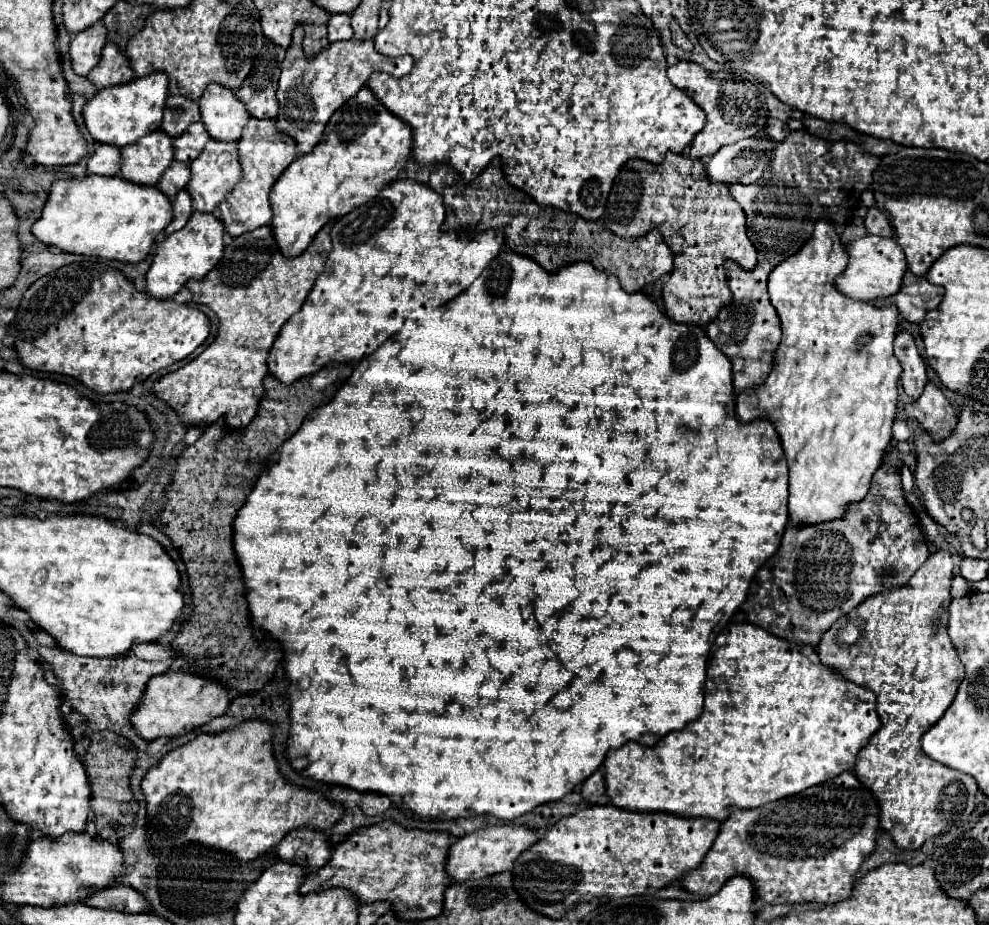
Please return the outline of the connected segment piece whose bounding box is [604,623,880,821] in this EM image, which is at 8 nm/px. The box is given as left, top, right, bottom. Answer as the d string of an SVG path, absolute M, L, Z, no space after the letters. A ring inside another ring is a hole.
M732 623L726 629L718 633L714 639L710 659L708 659L708 679L706 679L706 699L704 699L704 711L702 715L686 725L682 731L672 731L666 737L662 737L654 747L640 745L636 741L628 741L620 749L610 749L610 753L604 759L604 773L606 773L606 789L616 807L630 809L630 811L666 811L674 815L684 817L710 817L724 821L730 815L730 807L760 807L772 801L778 801L782 797L790 797L794 793L800 793L812 785L818 785L822 781L838 777L838 773L852 771L858 751L868 743L868 739L878 731L880 719L876 713L876 697L874 693L862 685L846 681L838 671L832 667L826 667L820 663L818 653L810 645L798 645L794 641L776 637L768 633L766 629L754 625L754 623Z

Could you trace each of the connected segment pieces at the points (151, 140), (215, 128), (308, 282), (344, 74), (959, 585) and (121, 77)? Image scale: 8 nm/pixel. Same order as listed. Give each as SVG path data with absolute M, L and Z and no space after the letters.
M162 129L134 141L134 145L122 147L122 171L120 175L134 183L156 185L164 171L174 161L174 137Z
M218 83L206 87L204 95L200 97L200 113L208 133L220 141L240 139L246 123L252 119L236 93Z
M264 225L256 231L242 233L240 237L234 237L230 243L226 241L222 261L206 277L190 279L186 283L186 287L192 291L192 299L196 303L208 305L218 315L220 319L218 335L214 343L210 343L210 347L206 347L196 359L182 365L174 373L166 373L160 381L156 381L154 383L156 395L166 399L172 407L176 407L176 411L184 417L186 425L198 425L200 421L216 423L218 419L224 419L224 423L230 429L240 429L248 425L258 413L258 405L264 397L262 381L268 373L266 359L274 345L274 339L278 337L278 331L288 321L288 317L300 311L302 303L306 301L308 293L312 291L324 267L326 267L326 257L316 253L312 249L312 243L302 255L286 257L278 249L278 243L274 239L270 225Z
M296 25L292 35L292 45L286 49L286 57L282 61L282 75L278 81L278 129L290 133L298 141L300 155L308 153L324 135L326 123L330 121L332 113L350 97L354 97L362 85L368 81L370 73L386 71L394 77L402 77L412 71L412 57L386 57L380 55L374 47L374 39L348 39L348 41L334 41L322 53L308 57L302 49L304 29Z
M956 575L954 579L952 579L952 597L964 597L966 593L970 591L970 587L968 587L968 581L964 579L964 577L960 577L960 575Z
M108 43L102 49L102 59L100 63L88 73L88 79L96 87L110 87L110 85L120 85L126 83L134 77L134 69L130 65L130 59L120 51L118 45Z

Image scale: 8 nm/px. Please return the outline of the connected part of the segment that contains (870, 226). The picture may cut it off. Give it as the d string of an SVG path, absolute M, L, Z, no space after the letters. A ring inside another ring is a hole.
M870 207L870 209L868 209L868 215L864 217L864 225L866 225L868 233L872 233L872 235L890 237L890 233L892 233L888 217L886 217L884 211L880 211L878 207Z

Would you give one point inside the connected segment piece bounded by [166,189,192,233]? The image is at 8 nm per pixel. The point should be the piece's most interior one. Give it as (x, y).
(183, 203)

